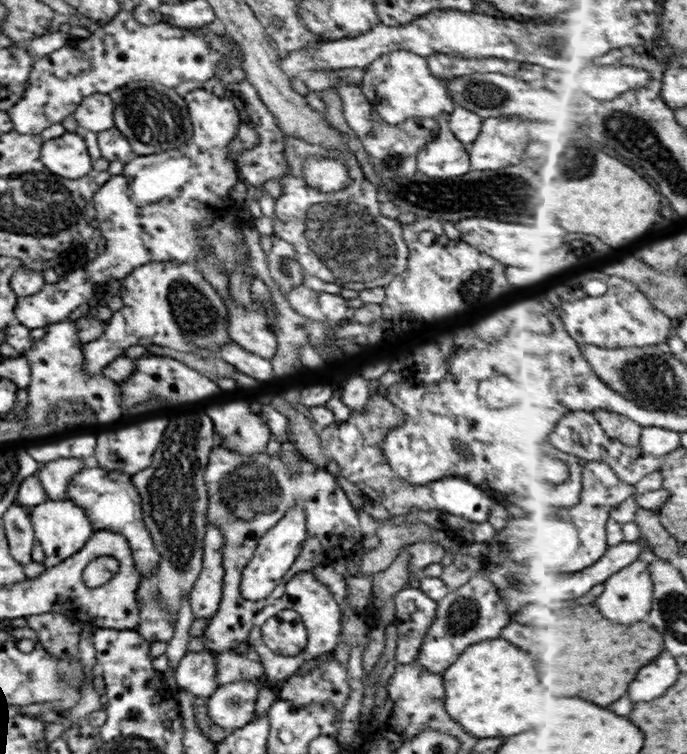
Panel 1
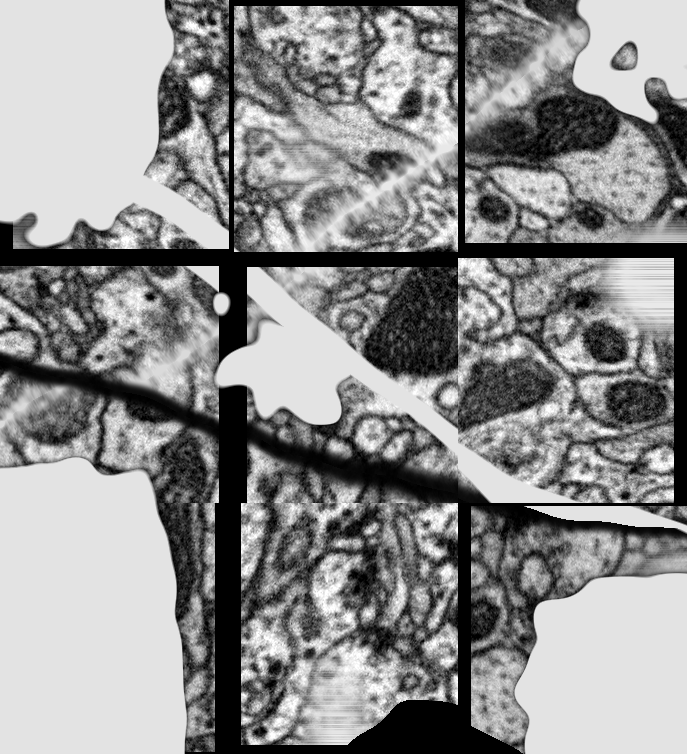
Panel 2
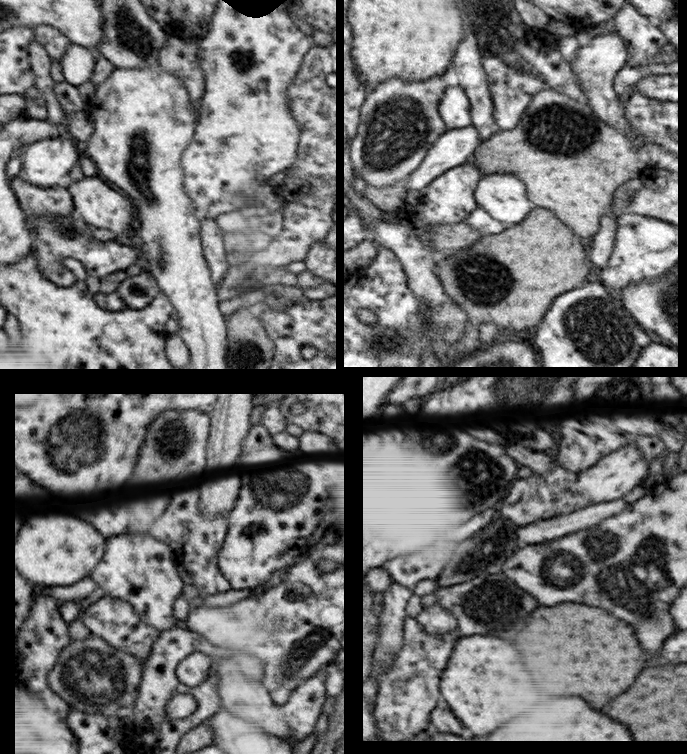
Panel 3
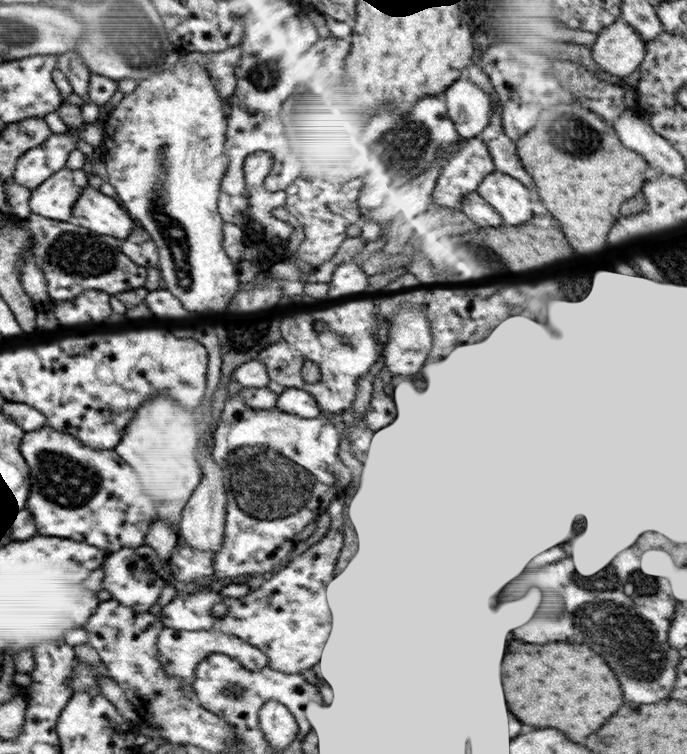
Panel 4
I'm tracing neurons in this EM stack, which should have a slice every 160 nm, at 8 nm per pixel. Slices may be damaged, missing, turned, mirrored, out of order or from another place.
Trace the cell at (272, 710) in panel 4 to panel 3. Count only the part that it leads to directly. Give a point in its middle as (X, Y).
(295, 628)

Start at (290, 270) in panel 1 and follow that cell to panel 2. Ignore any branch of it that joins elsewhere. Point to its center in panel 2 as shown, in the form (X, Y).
(277, 236)

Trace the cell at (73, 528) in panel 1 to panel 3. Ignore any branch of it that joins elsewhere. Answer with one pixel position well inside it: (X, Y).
(50, 548)

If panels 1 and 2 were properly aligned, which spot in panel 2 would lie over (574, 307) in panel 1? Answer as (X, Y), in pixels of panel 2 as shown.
(577, 348)

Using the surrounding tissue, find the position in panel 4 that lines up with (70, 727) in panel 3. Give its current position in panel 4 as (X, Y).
(61, 724)

